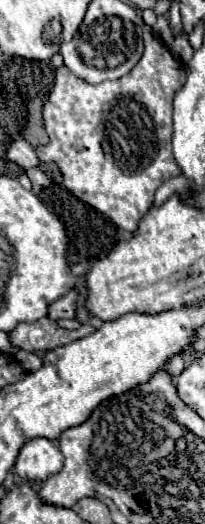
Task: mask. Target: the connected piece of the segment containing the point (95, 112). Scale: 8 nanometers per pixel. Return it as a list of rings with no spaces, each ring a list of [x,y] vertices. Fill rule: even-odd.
[[[144,27],[144,55],[128,75],[116,81],[88,85],[74,77],[66,67],[60,67],[56,69],[50,97],[42,107],[44,129],[50,141],[48,145],[36,147],[38,159],[42,163],[54,163],[64,177],[64,187],[72,195],[130,233],[138,227],[140,217],[152,207],[156,189],[164,181],[180,175],[176,161],[172,161],[172,97],[176,95],[176,73],[178,85],[184,85],[184,65],[152,35],[150,27]]]

